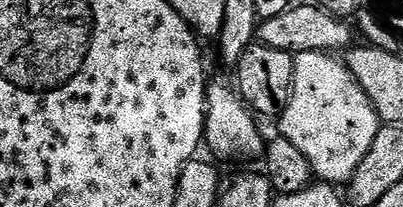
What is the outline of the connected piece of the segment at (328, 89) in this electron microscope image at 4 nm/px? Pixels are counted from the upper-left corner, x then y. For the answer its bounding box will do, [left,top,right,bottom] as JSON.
[278,51,381,185]

